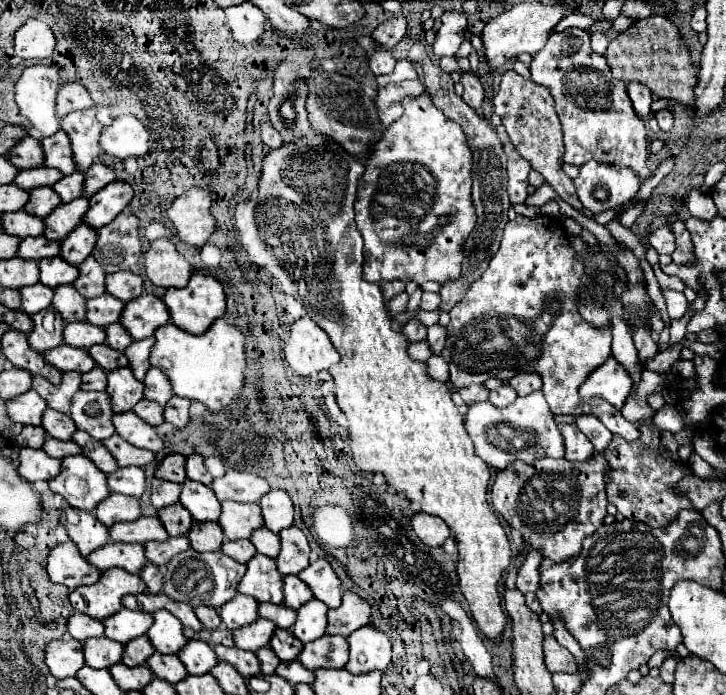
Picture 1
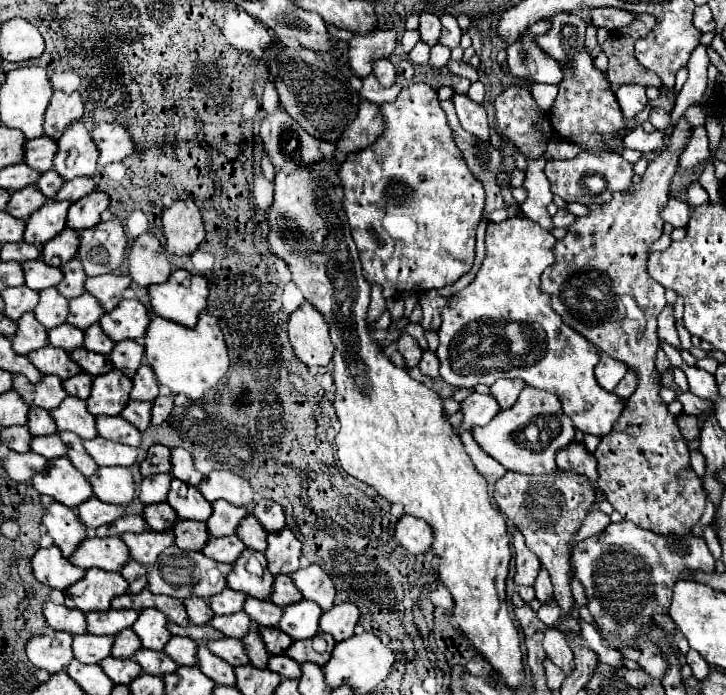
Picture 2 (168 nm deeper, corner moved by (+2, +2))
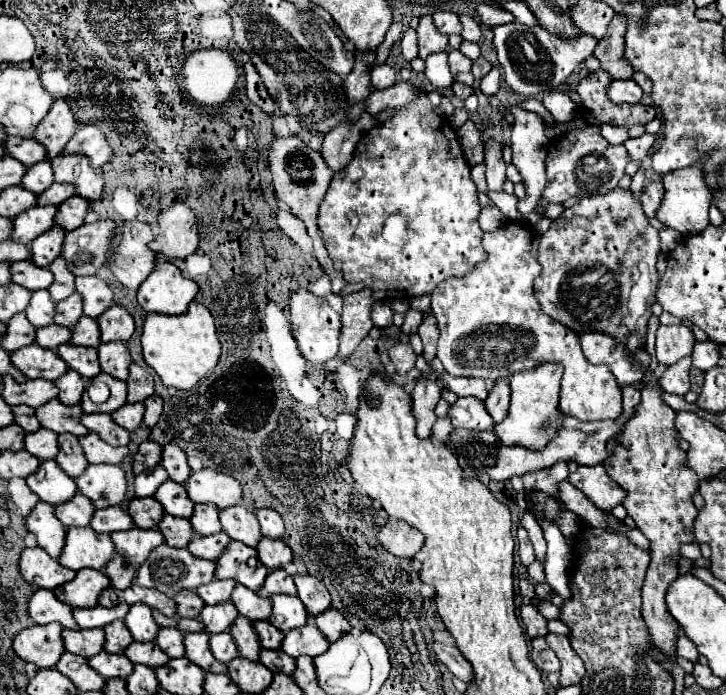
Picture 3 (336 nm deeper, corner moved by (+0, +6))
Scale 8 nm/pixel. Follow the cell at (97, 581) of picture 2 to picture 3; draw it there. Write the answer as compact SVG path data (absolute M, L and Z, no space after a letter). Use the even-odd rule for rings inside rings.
M81 569L77 571L77 577L65 585L59 585L53 589L53 593L65 601L71 607L95 607L99 601L99 595L111 585L109 577L103 575L103 571L93 569Z

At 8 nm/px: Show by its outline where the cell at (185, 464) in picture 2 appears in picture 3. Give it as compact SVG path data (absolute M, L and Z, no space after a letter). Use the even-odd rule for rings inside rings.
M165 445L163 447L163 461L161 461L161 465L167 469L169 479L173 479L173 481L177 481L181 485L191 475L191 469L187 465L187 455L177 445Z

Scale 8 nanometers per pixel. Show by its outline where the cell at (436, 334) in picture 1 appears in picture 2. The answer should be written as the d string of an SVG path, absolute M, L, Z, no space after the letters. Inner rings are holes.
M429 349L423 353L421 357L421 363L419 363L419 369L423 375L429 375L429 377L437 377L439 375L439 361L435 357L435 353L431 353Z

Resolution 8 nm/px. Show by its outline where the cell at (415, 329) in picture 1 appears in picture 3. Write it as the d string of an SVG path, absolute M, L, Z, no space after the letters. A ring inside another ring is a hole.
M395 343L389 349L389 357L395 363L397 373L411 371L415 367L415 361L417 361L417 353L413 351L413 347L409 343Z

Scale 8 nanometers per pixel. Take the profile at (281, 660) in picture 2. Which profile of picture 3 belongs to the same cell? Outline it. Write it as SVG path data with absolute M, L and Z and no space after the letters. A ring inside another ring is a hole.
M263 649L261 651L261 659L259 659L267 669L271 669L273 673L285 673L285 675L293 675L295 669L295 659L289 657L287 653L281 653L281 649Z

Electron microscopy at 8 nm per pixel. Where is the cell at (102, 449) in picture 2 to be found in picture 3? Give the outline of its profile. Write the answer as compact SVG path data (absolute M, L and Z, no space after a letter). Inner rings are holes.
M89 433L85 437L79 437L79 443L81 443L89 463L119 465L129 455L129 447L113 447L113 445L105 443L97 433Z

